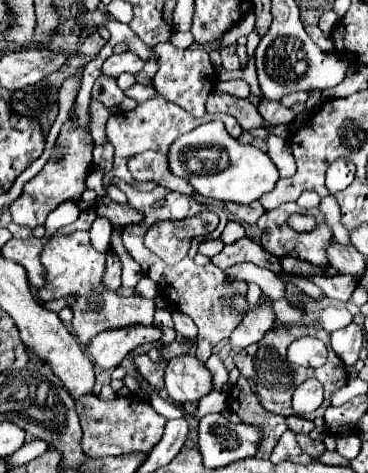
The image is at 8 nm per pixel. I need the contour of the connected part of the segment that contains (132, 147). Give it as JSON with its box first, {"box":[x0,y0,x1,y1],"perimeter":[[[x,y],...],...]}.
{"box":[104,93,242,191],"perimeter":[[[160,93],[154,95],[152,99],[140,103],[140,105],[138,105],[136,109],[132,109],[132,111],[118,111],[118,113],[110,115],[108,125],[106,125],[106,135],[108,135],[110,143],[114,145],[114,167],[110,169],[110,173],[106,173],[104,185],[110,187],[110,185],[112,185],[112,177],[118,177],[118,179],[124,179],[126,183],[134,185],[134,187],[140,189],[140,191],[152,191],[152,189],[156,187],[156,183],[136,183],[136,181],[130,177],[130,173],[128,173],[128,159],[134,157],[134,155],[138,155],[138,153],[142,153],[142,151],[148,151],[148,149],[160,151],[160,153],[166,155],[170,143],[172,143],[176,137],[180,137],[180,135],[192,131],[194,127],[198,127],[198,125],[202,125],[202,123],[206,123],[206,121],[212,121],[212,119],[216,119],[216,117],[220,117],[220,121],[224,121],[226,131],[228,131],[234,139],[238,139],[238,137],[242,135],[242,127],[238,125],[238,121],[236,121],[232,115],[207,113],[204,117],[196,119],[196,117],[192,117],[188,111],[184,111],[182,107],[178,107],[176,103],[164,99],[164,95],[160,95]]]}

